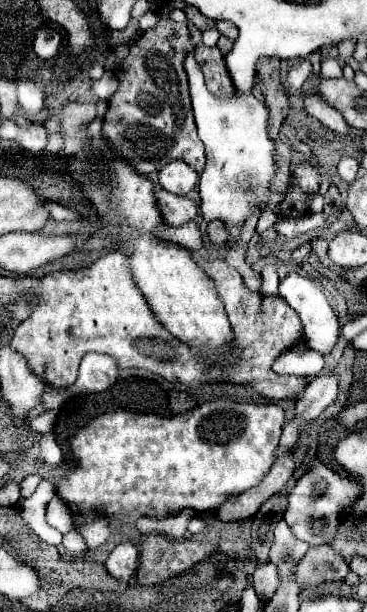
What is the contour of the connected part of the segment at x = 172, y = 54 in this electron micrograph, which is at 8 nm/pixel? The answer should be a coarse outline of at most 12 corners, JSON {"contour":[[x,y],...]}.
{"contour":[[191,21],[147,29],[115,71],[103,131],[145,175],[205,167],[183,61],[221,51]]}

